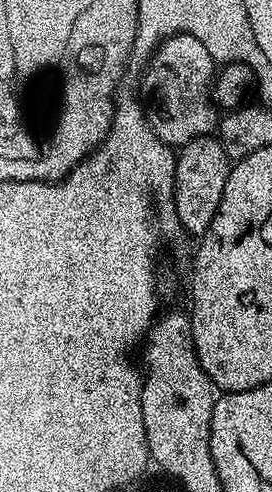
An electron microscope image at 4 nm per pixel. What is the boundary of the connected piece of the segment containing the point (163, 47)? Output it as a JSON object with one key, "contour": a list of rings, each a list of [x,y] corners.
{"contour":[[[177,34],[168,36],[152,55],[154,64],[148,72],[145,92],[150,94],[148,107],[161,142],[178,150],[197,138],[212,135],[221,116],[213,99],[217,65],[209,50],[193,34]]]}

